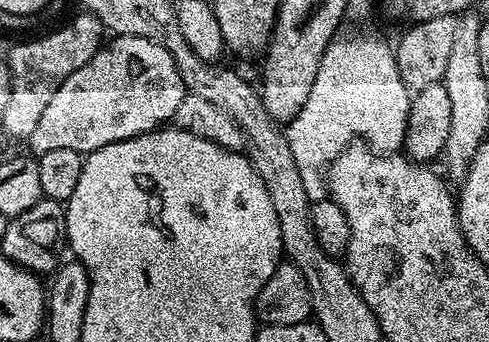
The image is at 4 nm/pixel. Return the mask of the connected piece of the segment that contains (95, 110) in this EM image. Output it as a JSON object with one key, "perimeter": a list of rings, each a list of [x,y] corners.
{"perimeter":[[[121,34],[110,41],[101,46],[89,63],[83,64],[78,71],[74,71],[55,91],[49,105],[42,111],[34,131],[26,139],[26,145],[29,145],[29,152],[33,156],[54,151],[55,148],[69,148],[87,155],[110,143],[152,132],[175,118],[187,89],[182,83],[177,64],[174,63],[170,53],[161,44],[156,44],[145,37]]]}

